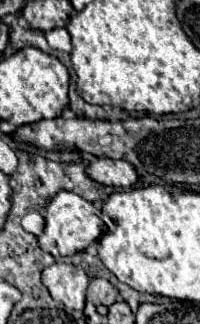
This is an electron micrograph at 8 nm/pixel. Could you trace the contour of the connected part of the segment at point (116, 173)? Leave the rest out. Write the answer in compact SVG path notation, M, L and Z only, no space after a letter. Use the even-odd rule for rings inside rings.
M96 158L88 166L88 176L92 180L104 184L104 186L116 186L116 188L132 188L138 180L138 172L130 162L124 160L112 160L112 158Z

